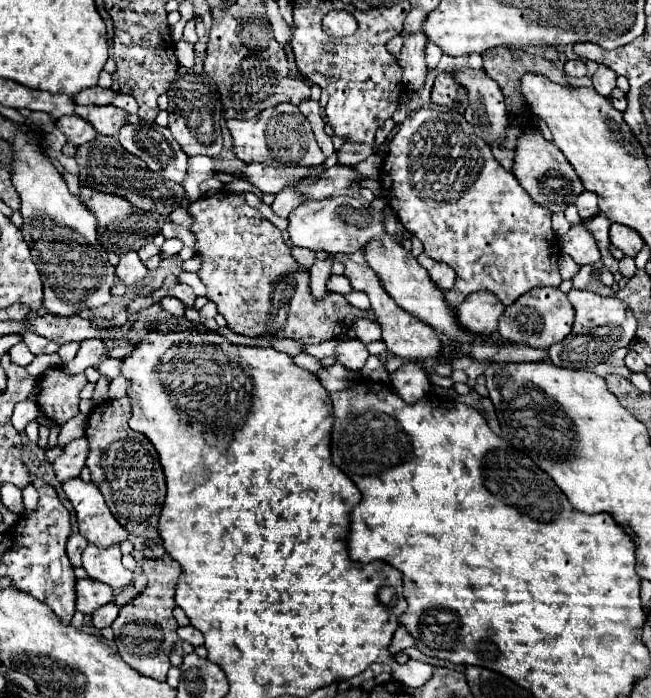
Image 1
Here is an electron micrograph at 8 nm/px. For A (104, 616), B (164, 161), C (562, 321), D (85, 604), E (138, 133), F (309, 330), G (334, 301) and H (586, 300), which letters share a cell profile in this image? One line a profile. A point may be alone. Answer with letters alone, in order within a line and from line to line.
A
B E
C
D
F G
H

